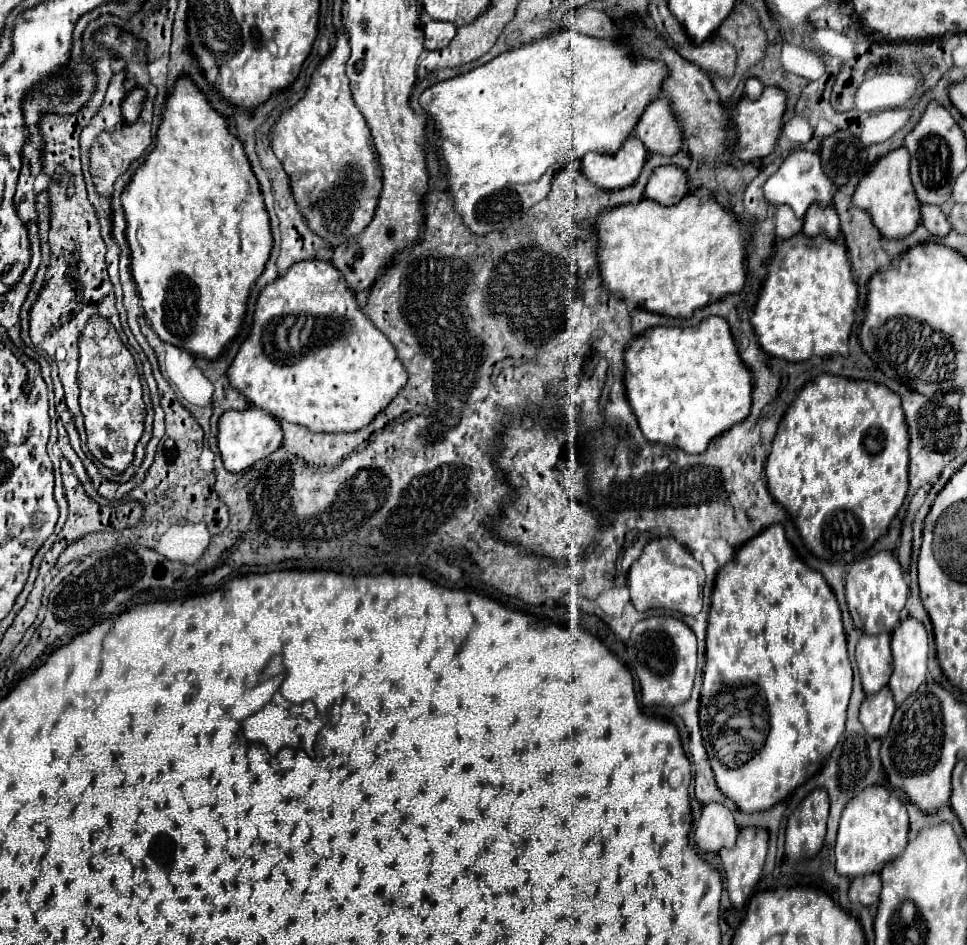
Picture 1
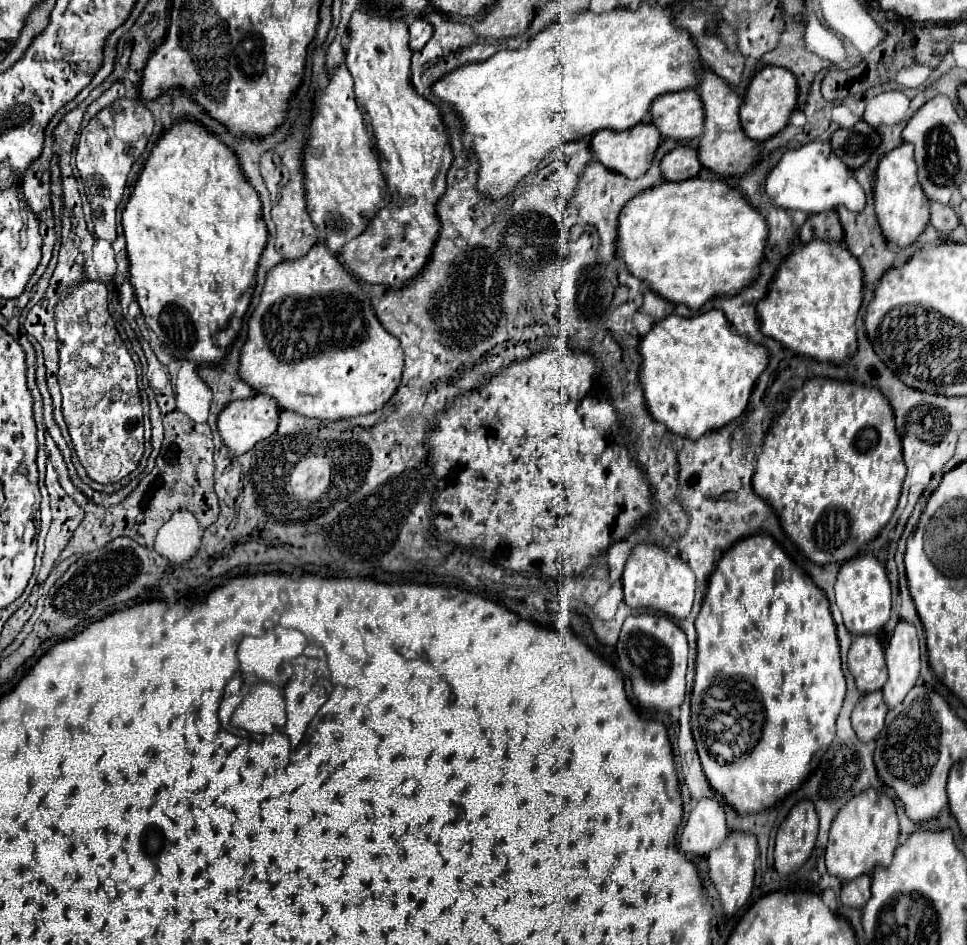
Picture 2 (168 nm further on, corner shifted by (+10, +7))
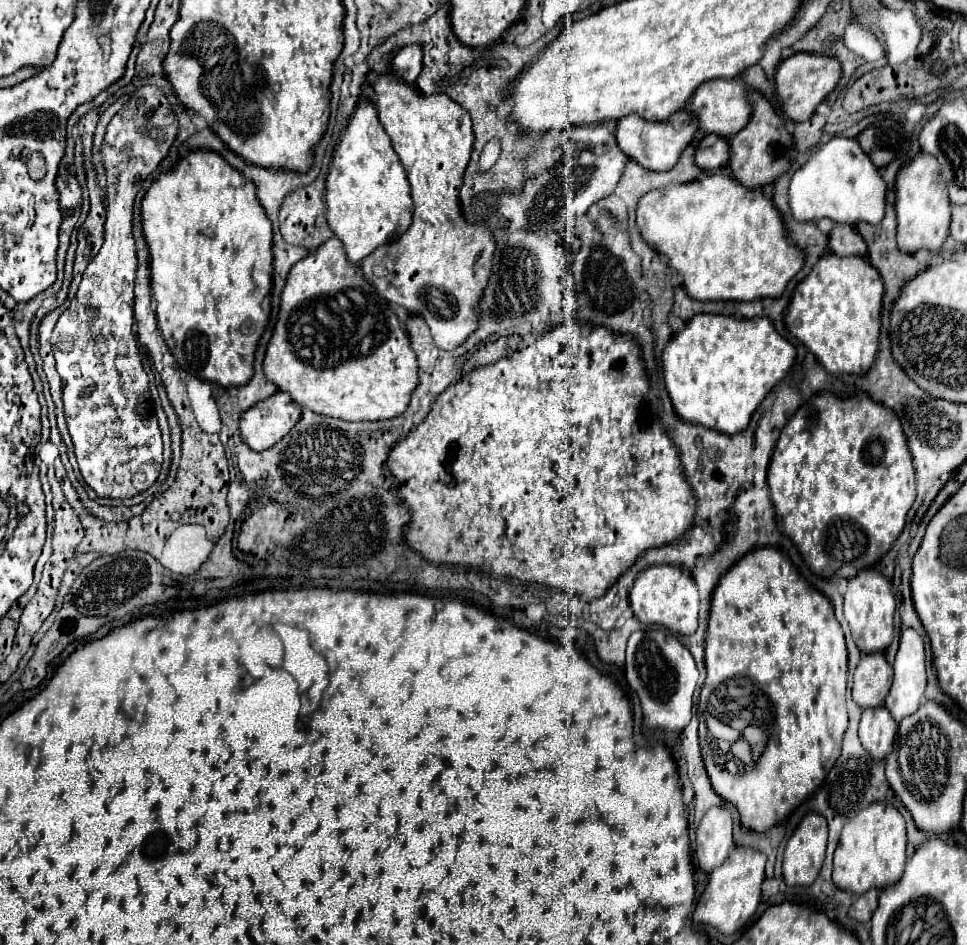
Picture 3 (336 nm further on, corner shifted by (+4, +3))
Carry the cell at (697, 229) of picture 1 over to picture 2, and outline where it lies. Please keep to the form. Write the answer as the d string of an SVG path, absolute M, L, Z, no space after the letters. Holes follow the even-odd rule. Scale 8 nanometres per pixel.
M688 178L682 184L658 184L624 204L618 216L616 258L622 260L632 276L646 282L648 288L666 302L684 304L698 310L714 296L730 296L748 286L758 276L758 264L764 254L766 220L744 196L724 180Z

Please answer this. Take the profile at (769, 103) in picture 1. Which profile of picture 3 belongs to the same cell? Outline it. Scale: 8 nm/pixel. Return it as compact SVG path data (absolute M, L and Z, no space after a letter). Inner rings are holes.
M796 52L786 58L776 72L778 100L784 104L784 118L794 122L808 120L816 106L838 86L842 78L842 66L834 56L812 56L810 52Z

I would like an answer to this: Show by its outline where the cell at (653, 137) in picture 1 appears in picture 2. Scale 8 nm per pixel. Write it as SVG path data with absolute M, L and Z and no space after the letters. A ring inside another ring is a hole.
M694 90L662 94L652 102L650 124L654 124L664 140L694 140L702 134L702 102Z

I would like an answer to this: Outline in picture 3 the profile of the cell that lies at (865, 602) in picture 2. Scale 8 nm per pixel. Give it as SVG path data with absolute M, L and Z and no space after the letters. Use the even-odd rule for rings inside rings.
M868 568L860 572L856 578L848 580L848 592L844 596L844 616L850 624L852 638L860 652L872 654L872 652L886 652L884 648L890 646L892 634L894 634L894 610L896 600L892 594L890 580L880 574L876 568Z

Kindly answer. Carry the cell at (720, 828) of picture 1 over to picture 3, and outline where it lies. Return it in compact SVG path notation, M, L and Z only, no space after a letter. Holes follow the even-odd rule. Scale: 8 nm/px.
M710 808L696 828L698 866L710 874L726 860L732 846L734 840L730 812L726 808Z

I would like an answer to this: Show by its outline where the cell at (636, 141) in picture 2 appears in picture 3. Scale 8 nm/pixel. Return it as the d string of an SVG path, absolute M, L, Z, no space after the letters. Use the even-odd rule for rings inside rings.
M680 110L674 112L674 118L668 118L664 122L650 122L642 116L624 116L624 120L618 120L616 128L616 140L620 150L624 150L632 160L642 164L648 170L670 170L682 156L684 148L694 140L698 134L698 118L688 112Z

